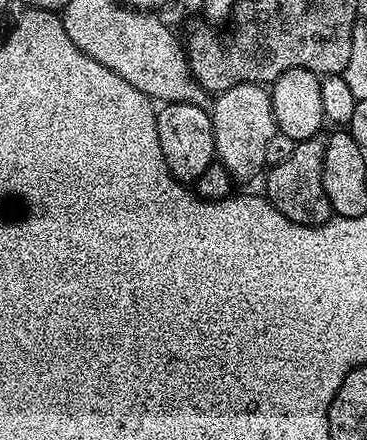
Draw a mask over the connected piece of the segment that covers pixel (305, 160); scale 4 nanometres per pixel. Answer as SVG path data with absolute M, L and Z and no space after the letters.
M322 136L310 137L304 141L296 141L293 155L285 159L285 163L277 163L266 170L267 190L265 196L268 201L293 223L302 225L324 225L331 220L331 204L329 195L325 195L323 186L323 168L325 167L326 140Z

